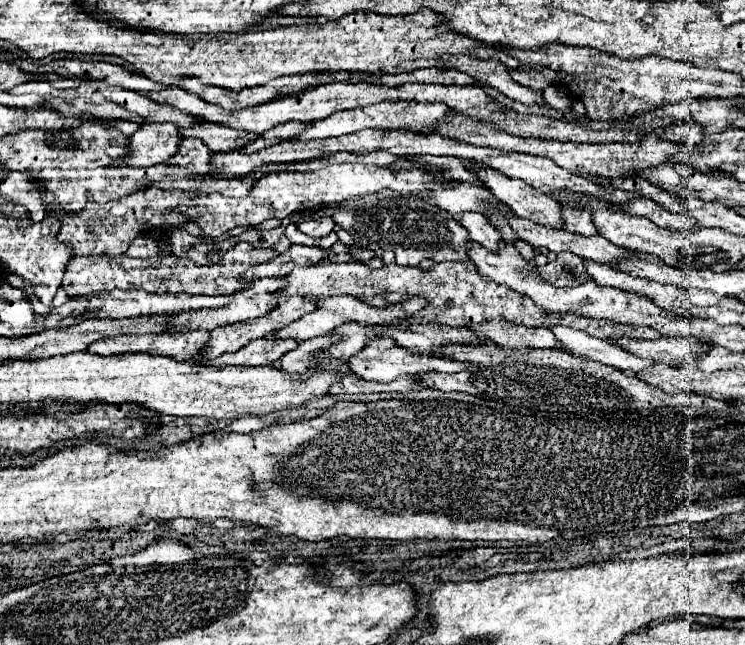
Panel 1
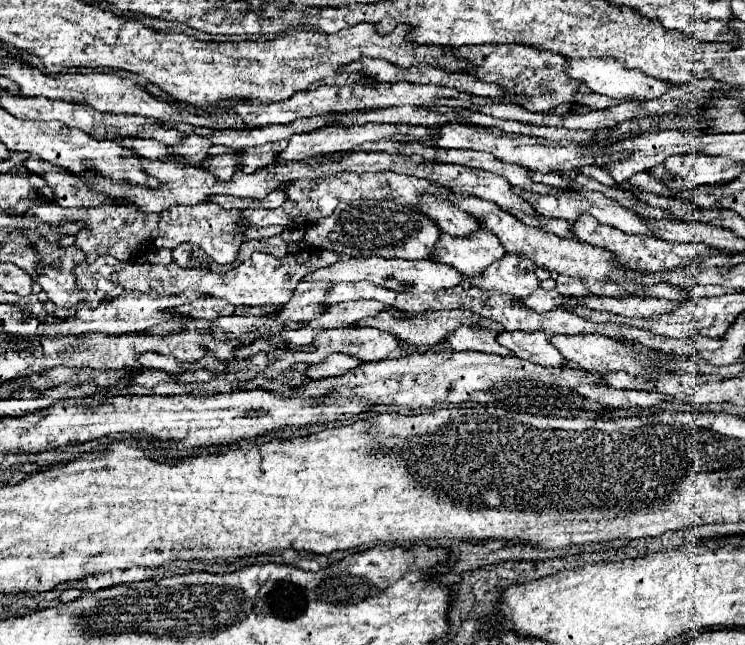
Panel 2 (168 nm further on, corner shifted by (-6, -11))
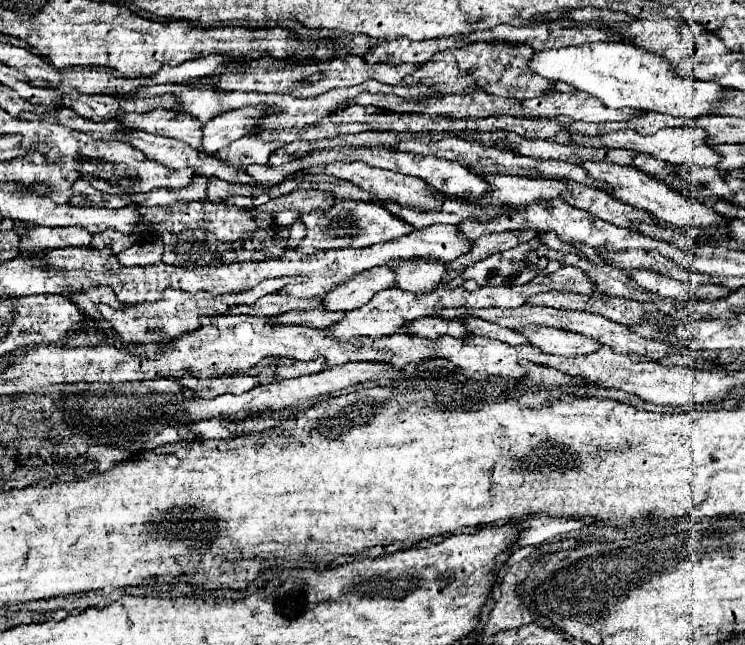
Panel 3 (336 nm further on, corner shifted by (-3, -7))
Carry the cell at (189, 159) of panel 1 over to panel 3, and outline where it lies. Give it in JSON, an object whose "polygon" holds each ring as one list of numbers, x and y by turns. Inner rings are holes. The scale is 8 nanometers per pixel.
{"polygon":[[245,136,245,140,237,140,225,148,221,148,215,156,229,166,249,166,249,164,267,164,269,156,275,154,283,142,263,142,257,136]]}

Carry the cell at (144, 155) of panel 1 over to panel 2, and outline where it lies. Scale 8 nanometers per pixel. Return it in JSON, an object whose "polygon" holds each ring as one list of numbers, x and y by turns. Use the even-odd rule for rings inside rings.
{"polygon":[[188,134,186,138,182,138,180,144,168,146,168,152,176,154,180,158,180,162,184,162,184,164,198,166,202,160,206,160,210,146,212,144,206,138,200,138,196,134]]}

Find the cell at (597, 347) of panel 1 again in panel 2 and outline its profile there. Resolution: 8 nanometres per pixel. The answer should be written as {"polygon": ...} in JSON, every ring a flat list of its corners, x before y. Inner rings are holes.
{"polygon":[[500,332,498,340,518,358,532,360,540,366,564,366,564,356,544,332]]}

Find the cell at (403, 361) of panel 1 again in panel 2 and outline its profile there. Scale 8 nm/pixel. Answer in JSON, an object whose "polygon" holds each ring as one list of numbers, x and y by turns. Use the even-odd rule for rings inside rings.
{"polygon":[[330,354,326,360,320,364,314,364,308,368,306,376,320,380,320,378,330,378,330,376,340,376,352,368,358,366,358,360,350,354]]}

